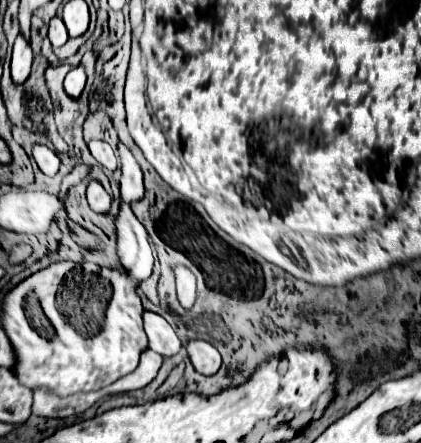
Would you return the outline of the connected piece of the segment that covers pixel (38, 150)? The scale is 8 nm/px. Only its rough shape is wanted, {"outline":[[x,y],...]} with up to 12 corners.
{"outline":[[45,145],[33,147],[39,169],[49,177],[59,171],[59,157]]}

